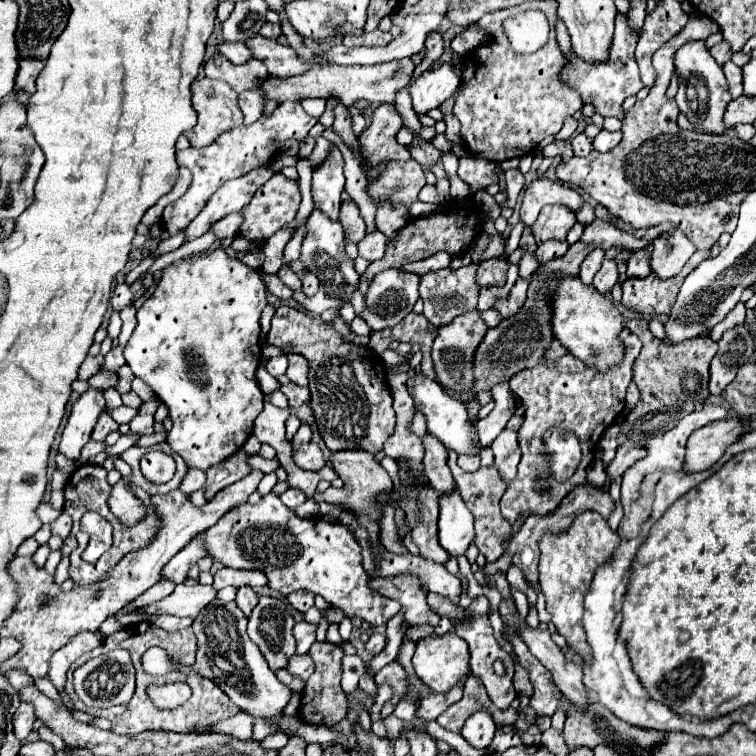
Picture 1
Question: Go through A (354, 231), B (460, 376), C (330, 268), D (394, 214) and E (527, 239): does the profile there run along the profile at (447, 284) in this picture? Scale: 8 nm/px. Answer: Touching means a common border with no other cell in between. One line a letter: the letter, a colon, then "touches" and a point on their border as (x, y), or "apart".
A: apart
B: touches (455, 317)
C: apart
D: apart
E: apart

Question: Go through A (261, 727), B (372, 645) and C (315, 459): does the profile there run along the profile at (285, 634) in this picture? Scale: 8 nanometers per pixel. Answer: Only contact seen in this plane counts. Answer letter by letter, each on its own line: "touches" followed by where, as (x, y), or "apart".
A: apart
B: apart
C: apart

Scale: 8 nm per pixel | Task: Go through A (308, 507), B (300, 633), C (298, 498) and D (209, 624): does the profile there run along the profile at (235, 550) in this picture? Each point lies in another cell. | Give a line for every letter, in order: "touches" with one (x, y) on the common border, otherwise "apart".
A: touches (304, 517)
B: apart
C: touches (285, 504)
D: apart

